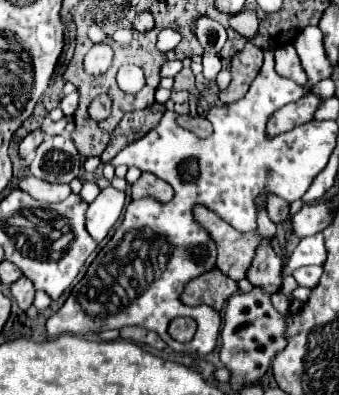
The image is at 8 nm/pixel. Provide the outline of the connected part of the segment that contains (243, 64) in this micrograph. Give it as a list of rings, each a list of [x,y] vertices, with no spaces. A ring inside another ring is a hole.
[[[247,42],[245,48],[231,60],[231,74],[233,80],[229,86],[239,86],[239,94],[235,96],[245,96],[249,84],[257,76],[259,68],[263,64],[263,50],[257,48],[255,44]]]

